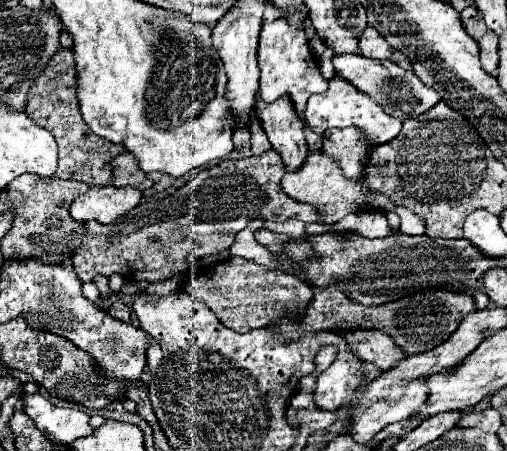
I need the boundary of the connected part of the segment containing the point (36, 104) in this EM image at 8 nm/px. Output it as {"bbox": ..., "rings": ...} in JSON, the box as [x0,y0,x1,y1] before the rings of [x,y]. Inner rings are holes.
{"bbox":[27,48,125,186],"rings":[[[61,48],[55,56],[51,56],[47,68],[41,72],[39,78],[29,88],[29,102],[27,102],[27,116],[41,128],[49,130],[55,136],[59,148],[59,166],[57,172],[45,180],[77,180],[89,186],[107,186],[113,180],[113,166],[111,160],[125,152],[121,144],[113,144],[103,140],[101,136],[89,132],[81,112],[79,112],[79,98],[77,98],[77,66],[71,48]]]}

